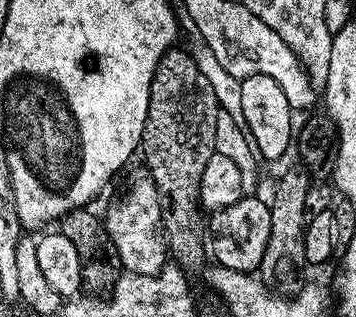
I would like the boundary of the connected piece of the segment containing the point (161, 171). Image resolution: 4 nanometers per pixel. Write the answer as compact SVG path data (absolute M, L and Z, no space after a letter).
M176 46L171 51L166 52L161 58L161 62L157 66L157 70L153 74L153 82L151 83L151 89L149 90L149 110L147 111L147 117L145 118L145 130L143 131L143 143L141 145L141 157L147 163L146 171L149 173L151 181L157 186L157 194L159 195L159 205L161 206L161 218L163 223L161 225L163 234L165 237L165 243L170 259L174 261L178 267L184 270L192 270L191 268L199 268L206 260L209 260L209 248L205 243L205 216L199 213L201 209L201 197L199 191L201 190L201 174L205 174L205 165L209 163L209 158L217 150L215 139L219 133L219 113L220 104L217 100L217 96L213 92L213 88L209 84L205 75L201 74L201 71L194 64L194 58L191 53L184 50L182 47Z

